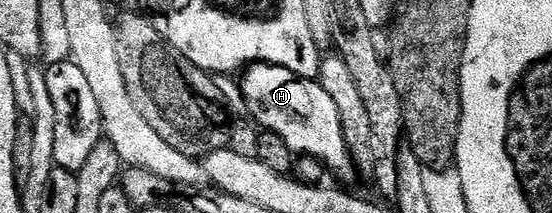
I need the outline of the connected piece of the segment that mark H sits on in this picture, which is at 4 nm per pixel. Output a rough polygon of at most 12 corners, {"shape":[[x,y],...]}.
{"shape":[[250,65],[248,117],[294,155],[355,178],[339,108],[320,81]]}

